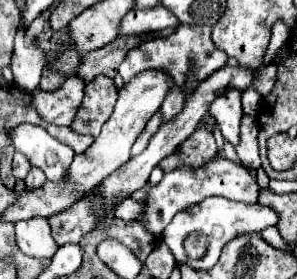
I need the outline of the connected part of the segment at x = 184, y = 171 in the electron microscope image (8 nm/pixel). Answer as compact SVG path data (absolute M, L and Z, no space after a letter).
M214 156L208 164L200 166L198 170L196 168L174 168L172 172L166 172L160 186L156 190L152 190L150 198L146 200L146 212L140 220L146 220L150 230L154 234L160 234L164 232L164 228L168 226L168 222L174 218L174 214L178 214L180 210L188 208L190 204L194 202L200 202L208 196L226 196L226 198L232 198L232 200L242 200L242 202L256 202L258 200L258 190L260 186L256 184L256 180L238 164L226 160L222 156Z

